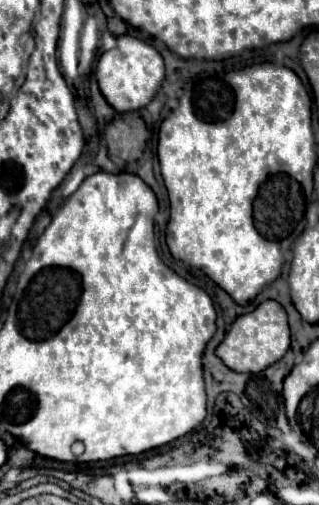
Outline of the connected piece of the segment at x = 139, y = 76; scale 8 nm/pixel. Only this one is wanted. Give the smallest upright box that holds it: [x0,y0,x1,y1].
[97,35,165,113]

